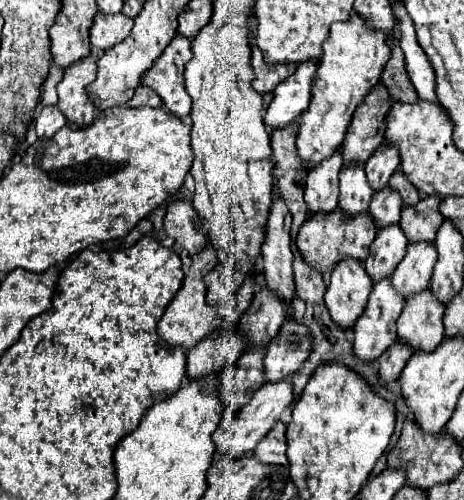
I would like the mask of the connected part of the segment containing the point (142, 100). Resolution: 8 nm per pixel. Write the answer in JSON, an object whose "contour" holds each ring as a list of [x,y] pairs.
{"contour":[[[139,86],[133,94],[133,98],[127,102],[129,108],[139,108],[139,106],[151,106],[151,108],[161,108],[163,102],[159,98],[159,94],[155,94],[155,90],[147,88],[147,86]]]}

